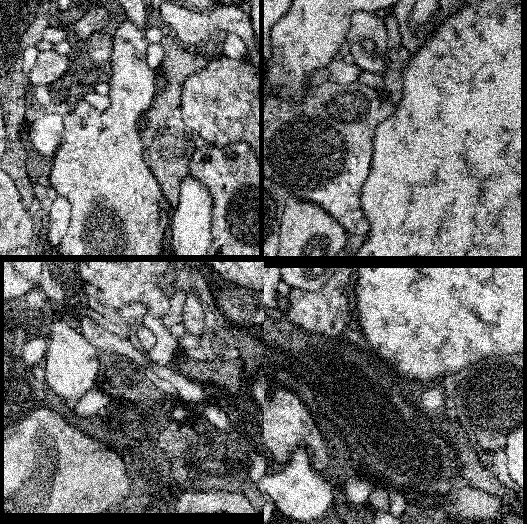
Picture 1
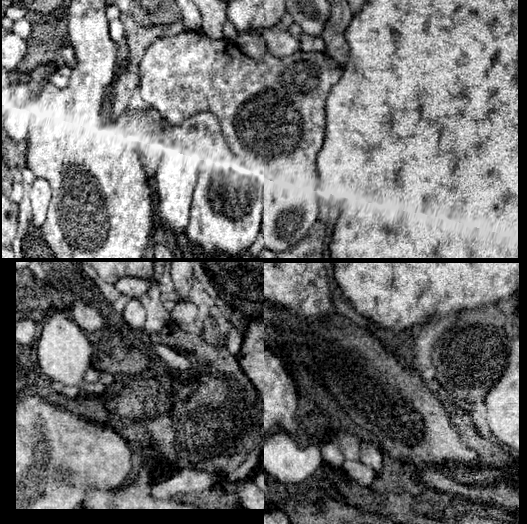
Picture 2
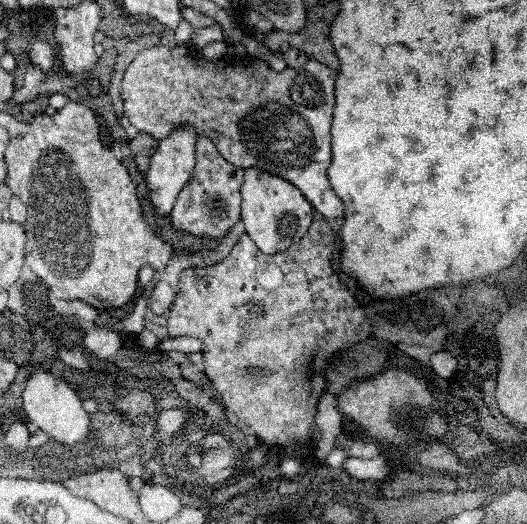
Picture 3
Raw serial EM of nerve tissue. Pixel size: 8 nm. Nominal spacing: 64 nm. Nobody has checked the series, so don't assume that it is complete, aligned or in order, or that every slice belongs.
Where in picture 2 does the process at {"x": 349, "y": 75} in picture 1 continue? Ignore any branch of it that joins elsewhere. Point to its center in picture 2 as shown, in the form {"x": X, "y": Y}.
{"x": 282, "y": 45}

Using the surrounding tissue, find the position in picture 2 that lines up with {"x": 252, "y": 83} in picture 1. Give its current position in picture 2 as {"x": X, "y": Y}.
{"x": 212, "y": 56}

